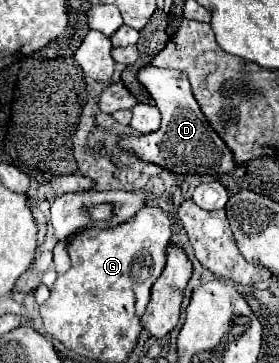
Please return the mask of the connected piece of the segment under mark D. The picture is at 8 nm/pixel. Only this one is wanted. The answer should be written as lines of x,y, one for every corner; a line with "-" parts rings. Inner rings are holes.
146,66
140,70
138,80
146,86
150,96
156,100
156,106
162,112
162,126
152,134
118,138
120,150
140,158
142,162
156,164
164,170
170,170
170,172
182,174
182,176
190,176
190,174
218,176
218,174
230,174
238,168
228,144
224,144
224,140
218,136
218,132
214,128
210,128
208,120
204,118
184,72

